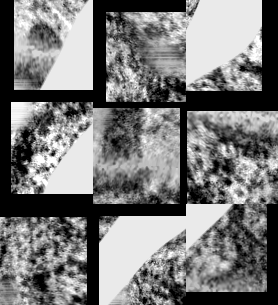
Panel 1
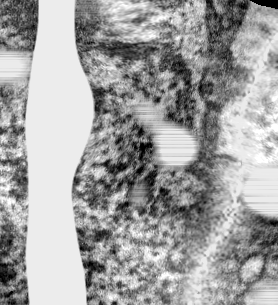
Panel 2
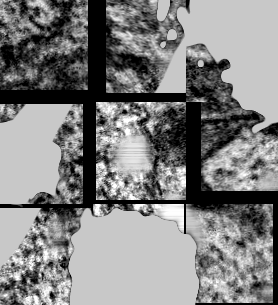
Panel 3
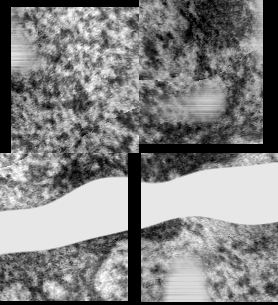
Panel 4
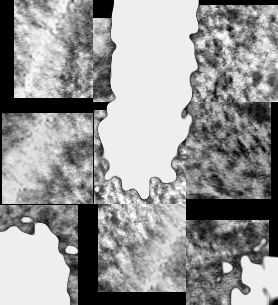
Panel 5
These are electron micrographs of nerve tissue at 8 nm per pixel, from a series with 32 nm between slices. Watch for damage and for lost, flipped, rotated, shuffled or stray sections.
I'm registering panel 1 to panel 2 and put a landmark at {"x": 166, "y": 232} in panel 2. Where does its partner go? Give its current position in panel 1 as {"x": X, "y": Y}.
{"x": 246, "y": 170}

